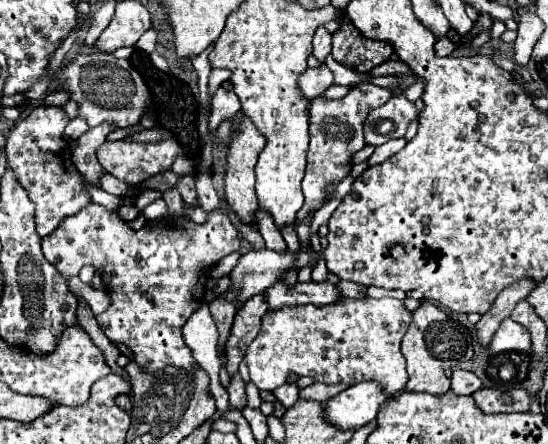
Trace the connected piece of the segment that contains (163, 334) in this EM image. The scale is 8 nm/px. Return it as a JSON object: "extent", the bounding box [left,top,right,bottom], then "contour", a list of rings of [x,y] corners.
{"extent":[42,202,240,376],"contour":[[[90,202],[80,212],[66,216],[54,230],[54,234],[42,238],[42,252],[46,260],[52,266],[56,266],[58,272],[64,274],[66,278],[78,276],[82,266],[94,266],[96,272],[108,276],[108,294],[112,298],[112,304],[98,316],[98,324],[112,342],[126,344],[132,350],[136,364],[148,376],[162,372],[166,366],[176,366],[186,372],[192,372],[194,366],[198,366],[180,330],[188,320],[188,316],[194,310],[198,310],[198,306],[204,302],[210,268],[224,256],[236,252],[238,248],[240,248],[240,234],[222,208],[208,212],[208,220],[204,224],[196,224],[190,218],[180,216],[174,218],[172,222],[170,218],[146,222],[140,230],[134,230],[128,222],[118,218],[118,214],[106,210],[96,202]]]}

